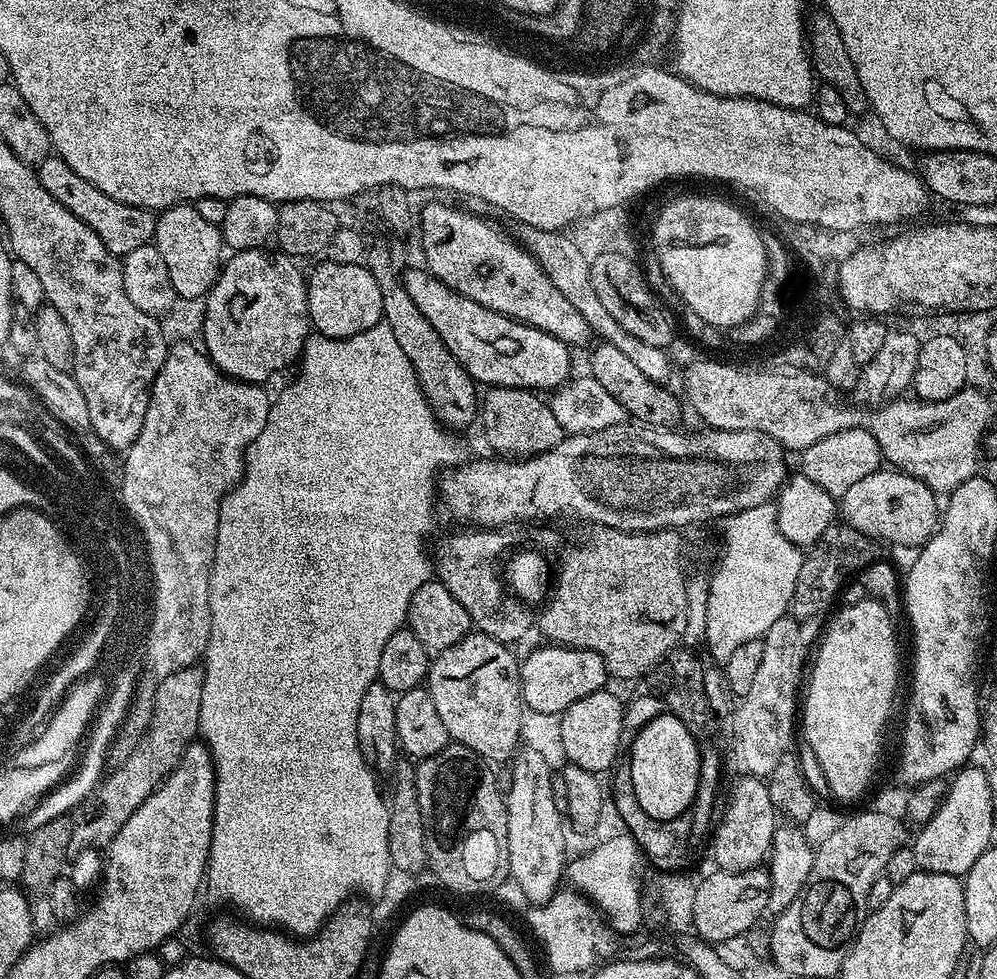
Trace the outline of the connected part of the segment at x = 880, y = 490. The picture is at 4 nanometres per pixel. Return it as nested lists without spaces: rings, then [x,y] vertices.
[[[879,468],[861,481],[854,482],[839,497],[838,512],[845,523],[872,539],[916,548],[923,545],[939,525],[940,506],[936,500],[937,493],[920,479],[906,475],[899,469]]]

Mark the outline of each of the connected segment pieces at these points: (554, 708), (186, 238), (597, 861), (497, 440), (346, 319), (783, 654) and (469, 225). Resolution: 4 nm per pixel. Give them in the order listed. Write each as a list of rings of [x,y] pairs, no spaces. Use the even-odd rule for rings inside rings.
[[[544,646],[536,648],[528,657],[520,660],[520,685],[528,712],[559,716],[574,702],[595,692],[605,691],[609,683],[608,667],[594,650],[567,646]]]
[[[195,203],[175,204],[173,208],[165,208],[156,216],[154,243],[158,254],[162,254],[162,262],[166,262],[166,274],[170,274],[170,286],[174,286],[177,297],[207,297],[220,277],[222,257],[226,252],[221,229],[206,222],[206,218],[198,214]]]
[[[631,834],[604,840],[593,852],[567,861],[566,880],[573,889],[583,893],[600,910],[604,920],[617,933],[632,932],[641,927],[640,896],[642,876],[636,873],[636,863],[642,851]],[[634,892],[634,896],[632,896]]]
[[[489,387],[485,392],[488,393],[483,393],[478,420],[484,423],[484,436],[497,457],[522,461],[550,452],[563,442],[566,433],[558,426],[558,418],[554,418],[554,410],[550,410],[543,395],[526,388]]]
[[[325,259],[306,276],[308,286],[308,318],[317,333],[330,339],[345,339],[361,334],[383,321],[382,290],[374,282],[374,274],[364,264],[343,264]]]
[[[791,614],[778,618],[763,636],[762,642],[761,665],[758,666],[753,685],[739,703],[741,705],[734,714],[732,726],[736,742],[742,746],[743,760],[750,762],[749,773],[767,778],[774,772],[780,759],[791,751],[794,718],[798,716],[798,688],[800,686],[801,689],[806,670],[808,645],[802,638],[797,620]]]
[[[428,204],[418,212],[418,232],[420,228],[420,244],[424,247],[424,260],[427,271],[437,276],[446,286],[461,292],[466,298],[478,302],[495,312],[501,312],[511,320],[520,320],[532,328],[542,330],[563,344],[575,346],[584,344],[590,337],[590,329],[586,318],[578,314],[578,306],[570,303],[570,298],[554,286],[539,262],[524,249],[519,239],[507,236],[496,224],[491,224],[484,216],[475,216],[464,208],[455,208],[452,204]]]

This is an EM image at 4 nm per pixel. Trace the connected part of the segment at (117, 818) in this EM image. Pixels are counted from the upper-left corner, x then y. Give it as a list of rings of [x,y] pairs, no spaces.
[[[193,666],[163,677],[157,683],[154,698],[154,718],[150,730],[138,742],[138,750],[130,754],[123,766],[111,769],[101,779],[97,789],[79,813],[72,830],[72,844],[82,850],[103,849],[126,826],[126,818],[154,794],[154,790],[176,769],[185,750],[197,739],[202,710],[203,667]]]

